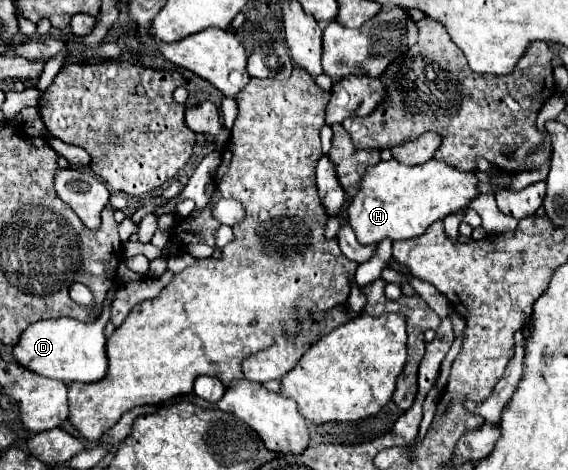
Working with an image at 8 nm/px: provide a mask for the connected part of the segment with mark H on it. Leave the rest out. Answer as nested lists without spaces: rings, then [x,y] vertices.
[[[434,158],[420,166],[404,166],[396,160],[388,160],[366,168],[358,192],[348,200],[346,214],[360,244],[378,244],[384,238],[416,238],[436,220],[466,208],[476,196],[478,178],[474,172],[450,170],[450,166]]]

